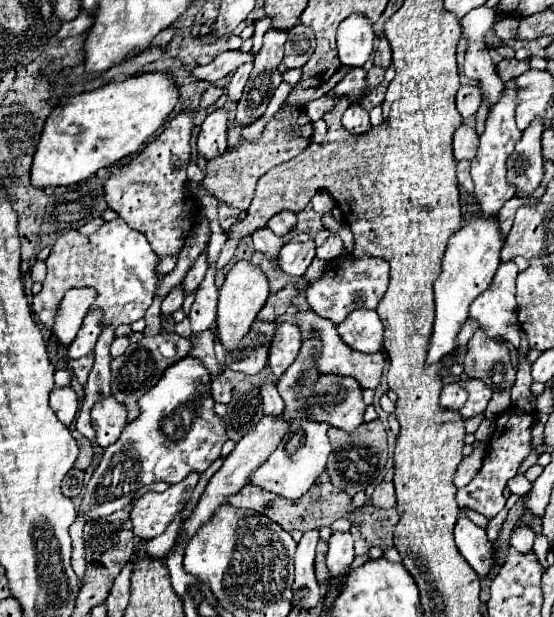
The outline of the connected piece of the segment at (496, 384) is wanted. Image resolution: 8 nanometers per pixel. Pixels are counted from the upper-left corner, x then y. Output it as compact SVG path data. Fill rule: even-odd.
M480 330L468 342L464 374L482 380L494 392L510 390L516 380L516 368L510 362L510 352L498 340L488 340Z

